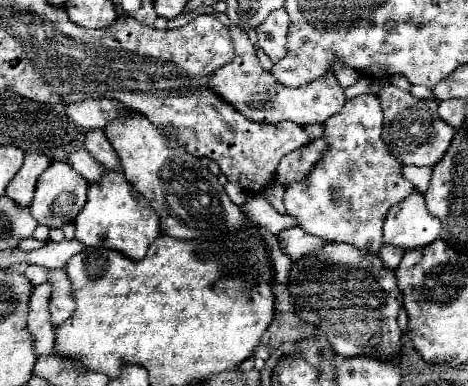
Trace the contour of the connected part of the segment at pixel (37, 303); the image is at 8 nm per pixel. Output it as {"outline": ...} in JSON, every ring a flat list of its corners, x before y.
{"outline":[[45,282,37,286,29,298,29,320,27,320,27,330,33,336,35,342,35,354,37,358,53,354,53,324,49,318,47,302,49,302,51,286]]}

